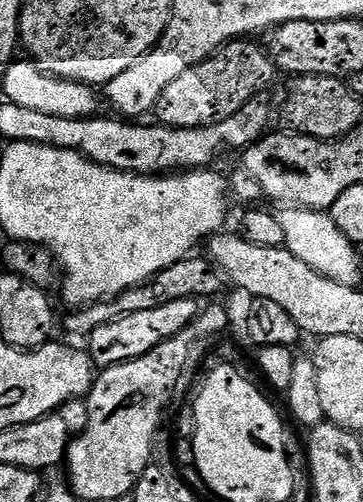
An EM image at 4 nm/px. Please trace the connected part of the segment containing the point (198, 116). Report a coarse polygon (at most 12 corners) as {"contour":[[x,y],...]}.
{"contour":[[232,40],[164,91],[159,123],[205,128],[264,94],[278,69]]}

